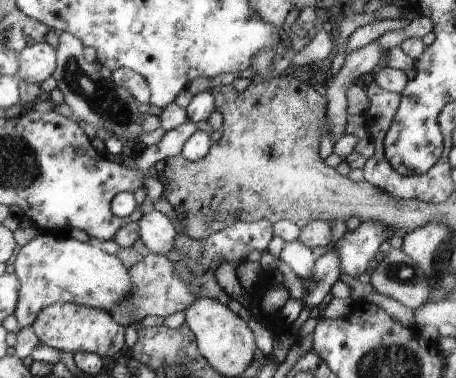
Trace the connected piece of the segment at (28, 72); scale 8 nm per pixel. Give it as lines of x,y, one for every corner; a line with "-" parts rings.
34,43
19,54
16,76
27,83
41,84
56,68
57,52
49,43

